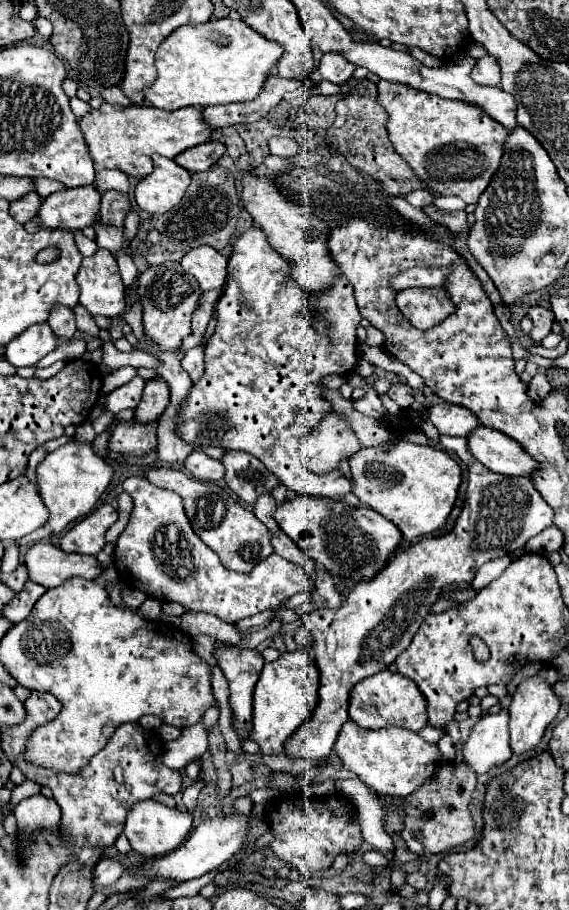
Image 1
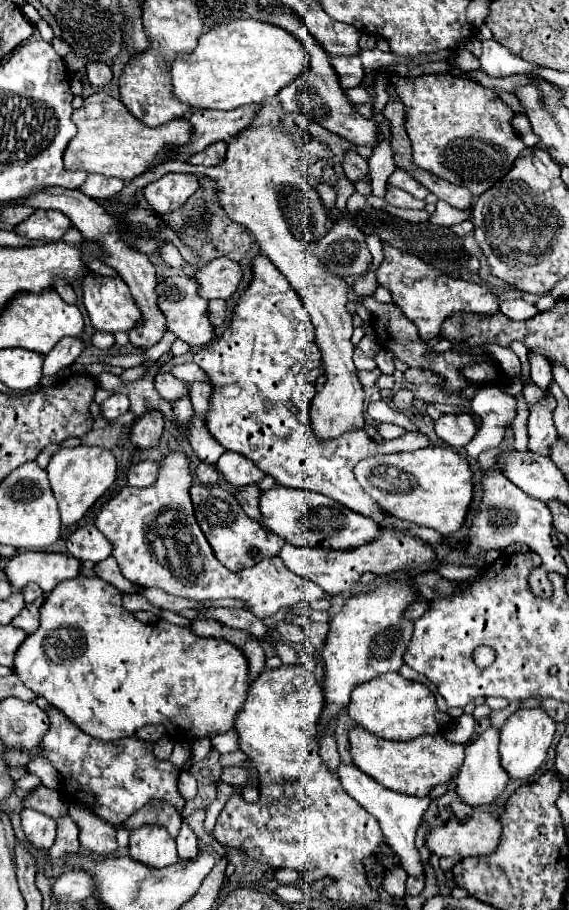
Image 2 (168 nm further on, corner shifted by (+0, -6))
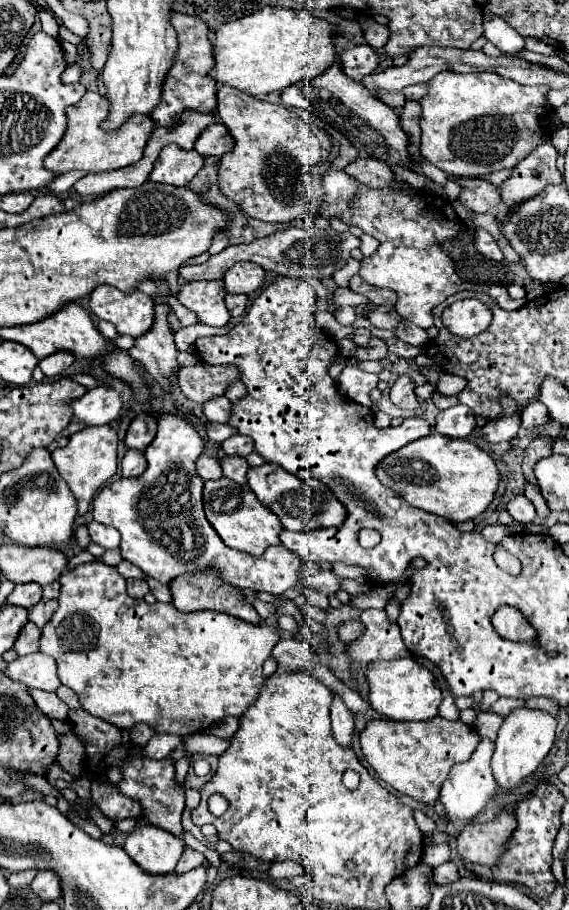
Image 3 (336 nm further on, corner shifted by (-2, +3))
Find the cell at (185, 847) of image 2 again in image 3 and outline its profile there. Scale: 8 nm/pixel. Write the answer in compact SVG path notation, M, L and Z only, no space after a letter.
M185 850L183 856L181 856L181 860L179 860L179 864L177 864L177 868L175 868L175 874L181 876L181 874L185 874L185 872L189 872L189 870L193 870L195 866L201 866L201 864L207 864L205 856L201 856L201 854L195 852L195 850Z

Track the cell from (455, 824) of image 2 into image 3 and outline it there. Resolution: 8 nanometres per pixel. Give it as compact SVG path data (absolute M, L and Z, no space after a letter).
M501 812L493 822L479 824L479 826L467 826L457 836L457 850L459 854L473 864L485 864L495 866L503 852L507 850L507 844L511 840L511 834L515 832L517 820L511 812Z

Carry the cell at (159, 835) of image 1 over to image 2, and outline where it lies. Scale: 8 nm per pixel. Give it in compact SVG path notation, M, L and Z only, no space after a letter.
M143 825L131 831L129 855L149 867L167 867L179 861L175 839L161 825Z

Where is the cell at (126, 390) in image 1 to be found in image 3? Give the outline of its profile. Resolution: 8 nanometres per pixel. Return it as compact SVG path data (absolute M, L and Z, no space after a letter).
M97 386L93 390L87 390L83 398L71 400L71 410L73 418L81 424L89 426L99 426L99 424L109 424L119 416L121 410L121 398L113 388L107 386Z

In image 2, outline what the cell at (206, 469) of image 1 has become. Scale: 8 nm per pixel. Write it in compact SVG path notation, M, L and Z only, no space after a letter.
M199 463L195 469L195 477L199 479L199 483L203 485L215 485L219 479L219 471L215 469L215 465L209 463Z

